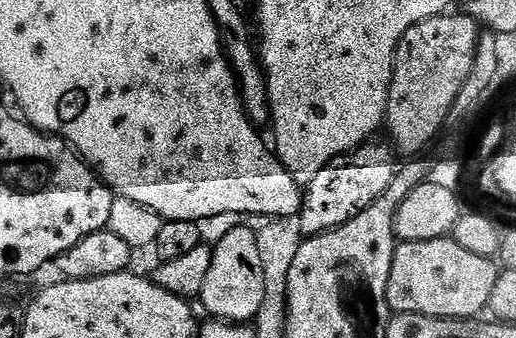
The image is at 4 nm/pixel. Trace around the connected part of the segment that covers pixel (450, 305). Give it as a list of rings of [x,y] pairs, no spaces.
[[[453,238],[424,242],[407,240],[394,249],[386,300],[394,314],[411,312],[441,319],[477,317],[487,311],[492,290],[496,290],[499,271],[494,260],[480,258],[480,254],[468,254],[468,250]]]

